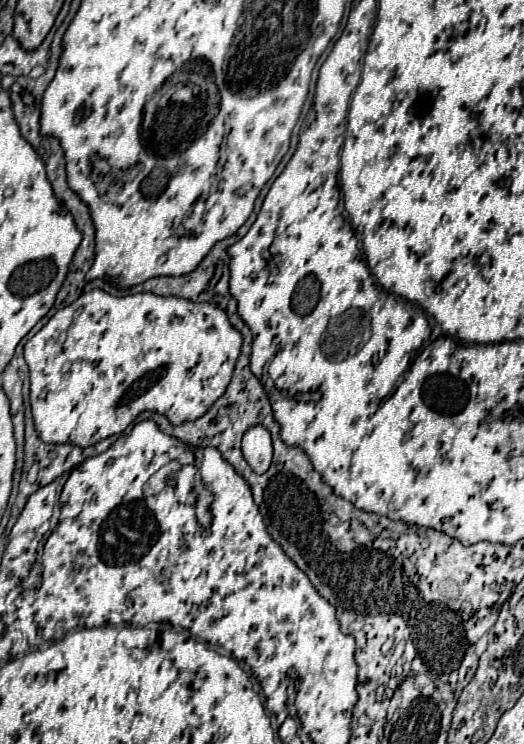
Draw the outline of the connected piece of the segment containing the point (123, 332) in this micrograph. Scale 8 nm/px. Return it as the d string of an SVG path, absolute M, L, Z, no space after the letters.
M101 289L83 293L75 303L59 309L23 349L31 373L31 411L37 435L45 443L89 447L105 437L123 433L143 411L157 411L173 425L195 421L225 393L241 345L243 337L229 323L227 313L211 303L193 303L155 293L125 297L113 297Z

